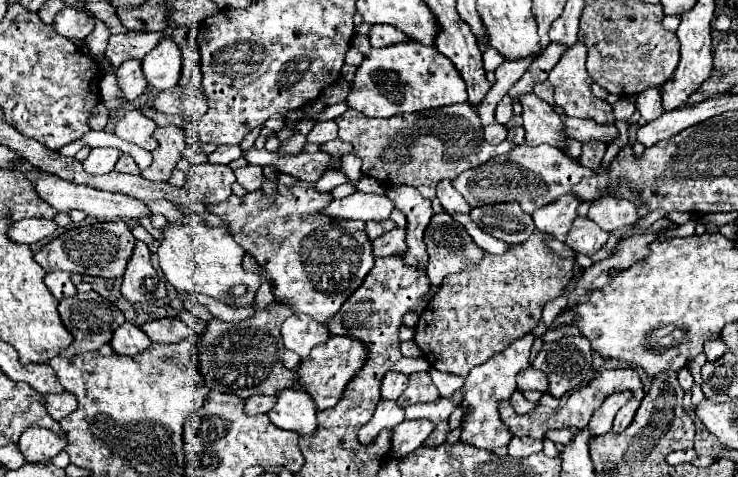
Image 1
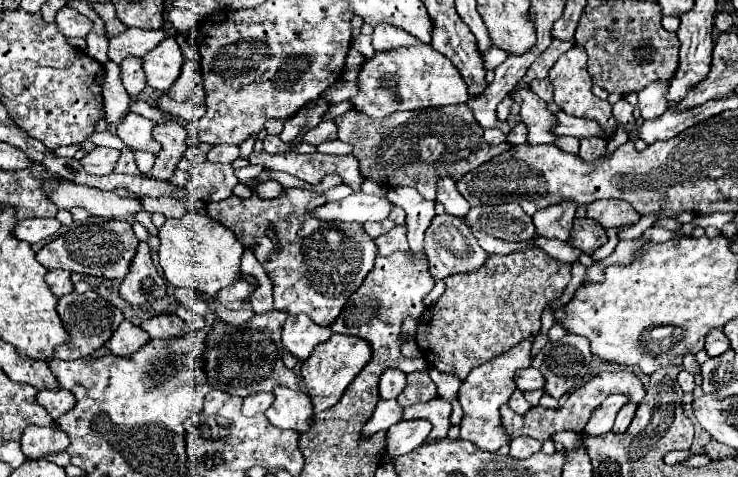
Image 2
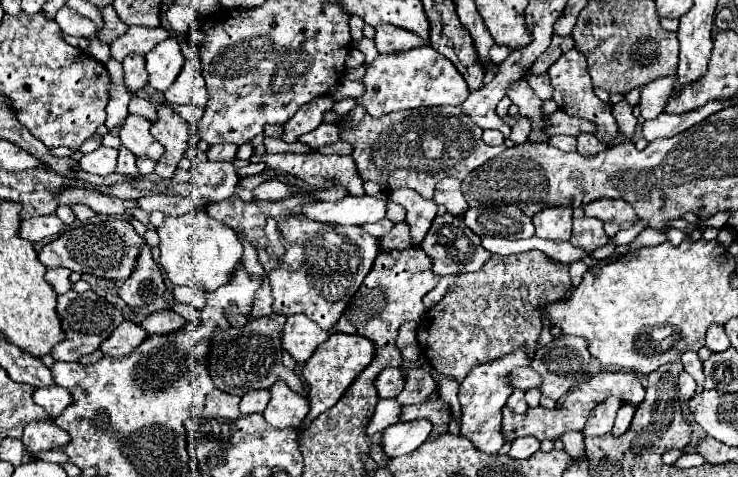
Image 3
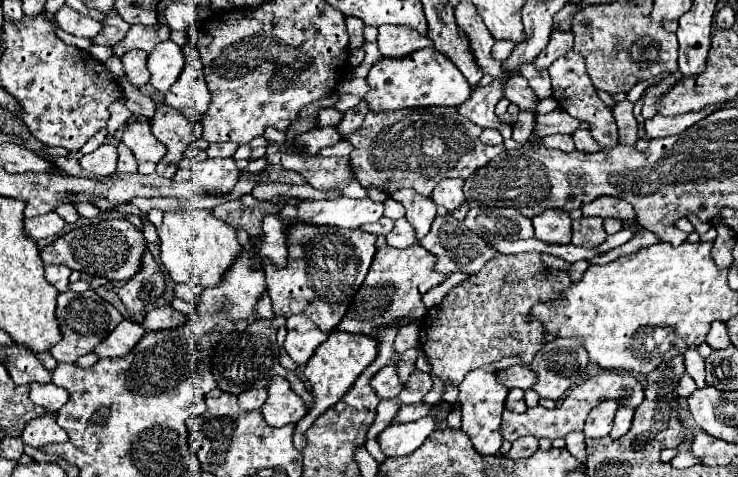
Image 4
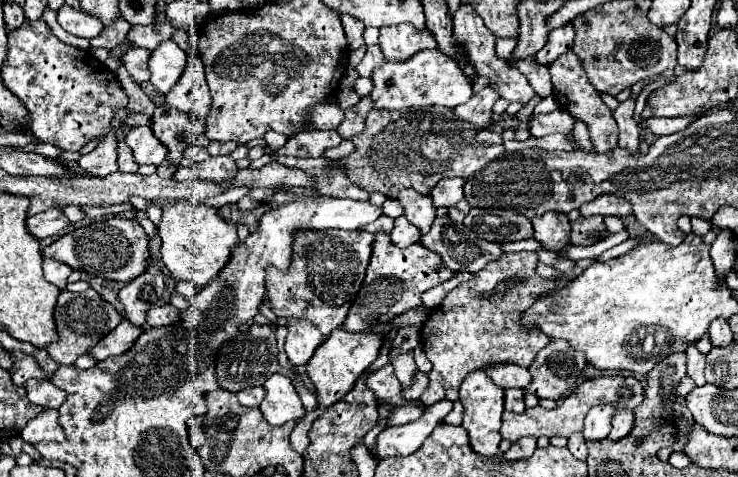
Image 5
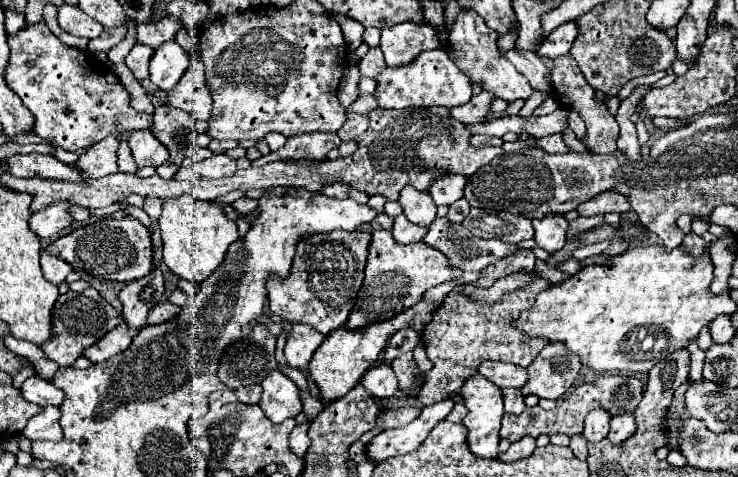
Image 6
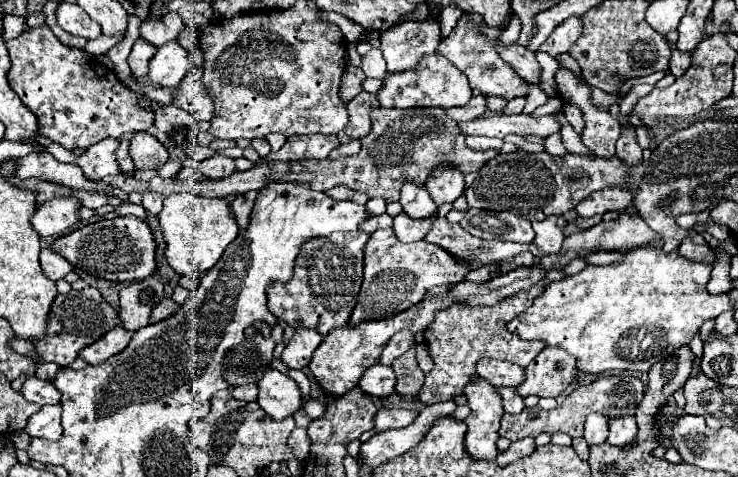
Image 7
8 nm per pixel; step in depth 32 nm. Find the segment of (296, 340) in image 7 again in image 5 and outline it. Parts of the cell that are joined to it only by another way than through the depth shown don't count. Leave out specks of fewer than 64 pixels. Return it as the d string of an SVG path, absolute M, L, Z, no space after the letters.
M288 320L286 354L292 366L306 366L314 350L324 342L324 336L306 320Z

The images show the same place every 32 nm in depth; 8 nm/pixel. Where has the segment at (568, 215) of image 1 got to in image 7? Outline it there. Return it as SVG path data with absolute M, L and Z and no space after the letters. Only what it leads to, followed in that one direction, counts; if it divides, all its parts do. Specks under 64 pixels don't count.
M548 216L548 220L542 222L532 222L536 238L534 244L544 252L544 254L558 254L564 242L562 228L566 226L566 220L562 216Z

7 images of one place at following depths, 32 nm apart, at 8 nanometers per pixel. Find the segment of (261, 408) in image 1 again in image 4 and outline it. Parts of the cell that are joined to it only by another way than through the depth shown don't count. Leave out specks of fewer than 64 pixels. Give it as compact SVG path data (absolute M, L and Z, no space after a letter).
M254 388L254 390L246 390L238 396L240 406L244 406L246 410L256 410L264 404L266 400L266 388Z

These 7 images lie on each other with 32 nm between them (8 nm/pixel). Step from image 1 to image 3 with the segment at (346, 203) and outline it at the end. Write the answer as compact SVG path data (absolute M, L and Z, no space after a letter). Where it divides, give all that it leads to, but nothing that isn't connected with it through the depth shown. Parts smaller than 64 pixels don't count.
M346 196L338 202L306 202L302 206L302 216L316 222L342 226L362 226L366 222L378 222L384 218L384 214L386 202L372 196Z

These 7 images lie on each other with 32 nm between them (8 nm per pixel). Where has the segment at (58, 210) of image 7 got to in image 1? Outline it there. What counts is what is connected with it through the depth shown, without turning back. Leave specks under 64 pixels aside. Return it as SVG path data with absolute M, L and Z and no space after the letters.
M26 218L18 220L10 228L10 238L20 244L34 244L40 242L56 232L58 224L54 220L44 220L44 218Z

